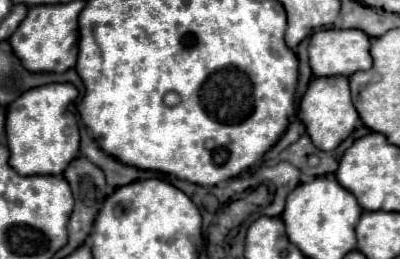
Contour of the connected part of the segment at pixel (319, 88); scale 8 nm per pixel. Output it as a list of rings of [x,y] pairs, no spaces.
[[[334,75],[334,77],[314,77],[300,101],[300,119],[306,125],[306,133],[310,135],[312,143],[318,149],[334,149],[340,141],[344,141],[358,123],[358,113],[350,99],[348,77]]]

